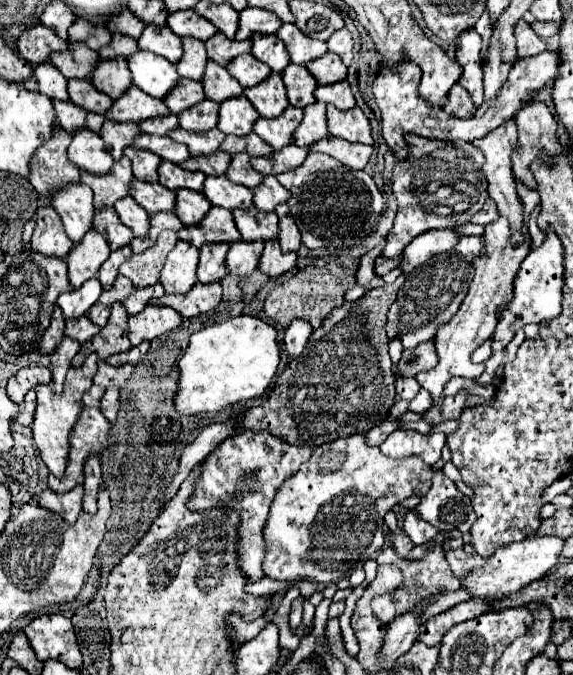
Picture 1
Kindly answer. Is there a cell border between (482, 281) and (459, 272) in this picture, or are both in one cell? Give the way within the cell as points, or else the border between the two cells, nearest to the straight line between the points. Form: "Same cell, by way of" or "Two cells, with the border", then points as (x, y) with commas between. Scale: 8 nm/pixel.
Two cells, with the border (461, 303), (467, 296), (468, 284), (471, 282), (472, 274), (474, 274), (473, 261), (480, 257), (480, 254), (483, 254), (483, 252)

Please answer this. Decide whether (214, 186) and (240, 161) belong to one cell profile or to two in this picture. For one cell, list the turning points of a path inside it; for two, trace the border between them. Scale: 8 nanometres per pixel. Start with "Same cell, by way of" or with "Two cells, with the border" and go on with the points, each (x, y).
Two cells, with the border (225, 176), (227, 176), (227, 179), (233, 181), (233, 183), (244, 185), (245, 187), (248, 187), (252, 190)

